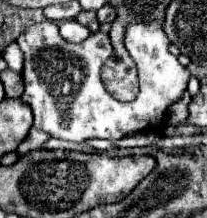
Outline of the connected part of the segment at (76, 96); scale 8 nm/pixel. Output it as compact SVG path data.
M46 21L28 27L16 43L26 59L22 71L26 85L22 101L30 105L34 113L34 127L72 143L86 143L90 139L118 141L132 133L160 129L166 121L168 107L182 99L190 79L190 71L168 51L170 41L158 23L134 23L126 29L124 45L138 65L140 79L140 93L128 103L114 99L102 83L102 65L114 55L110 37L102 31L82 43L66 43L58 33L58 25Z

